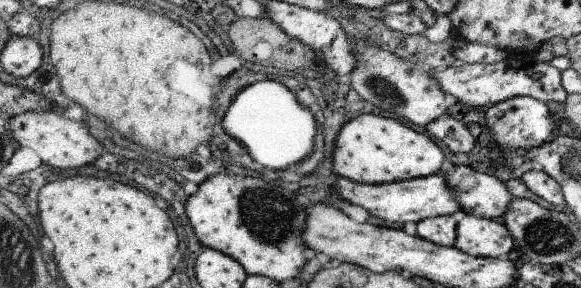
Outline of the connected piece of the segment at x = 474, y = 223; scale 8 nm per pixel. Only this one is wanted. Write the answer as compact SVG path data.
M462 214L454 247L478 257L503 259L512 252L514 240L501 220Z

